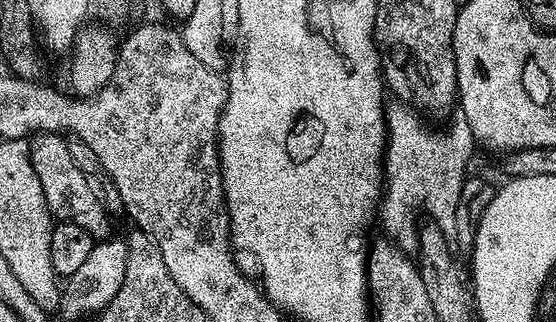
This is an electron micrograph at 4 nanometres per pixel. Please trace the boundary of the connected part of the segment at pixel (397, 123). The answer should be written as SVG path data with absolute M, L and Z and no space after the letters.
M395 105L392 111L390 108L386 112L386 117L385 182L377 212L378 222L383 222L382 234L399 247L414 248L419 211L424 211L426 218L436 223L444 235L454 236L457 201L461 197L463 182L469 178L467 166L471 163L471 154L477 150L469 125L459 117L444 131L434 131L423 124L424 116L420 112L406 105Z

